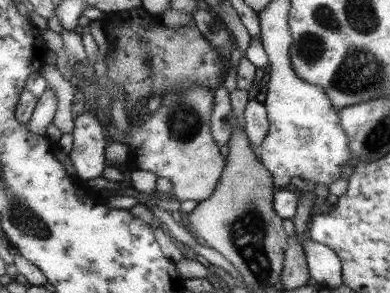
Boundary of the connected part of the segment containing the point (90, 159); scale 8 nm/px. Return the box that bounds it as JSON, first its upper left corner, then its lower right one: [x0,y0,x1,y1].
[68,110,105,181]

